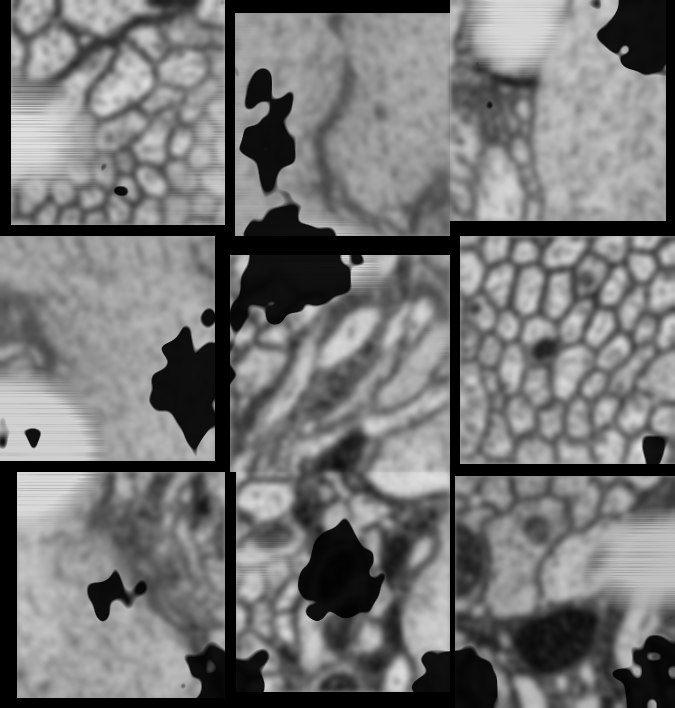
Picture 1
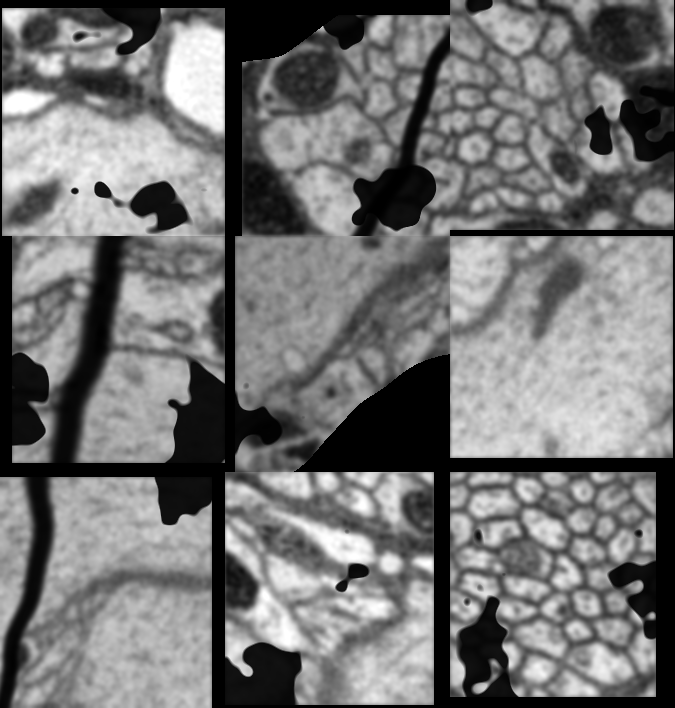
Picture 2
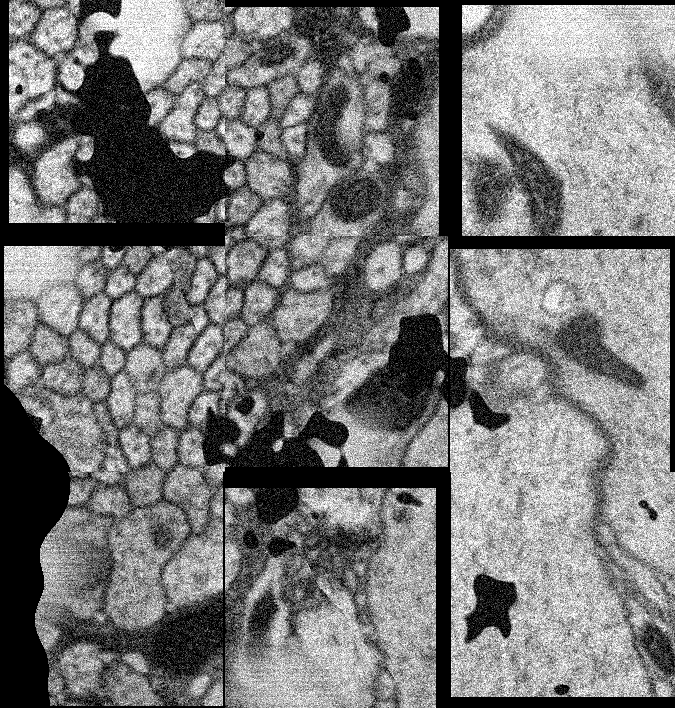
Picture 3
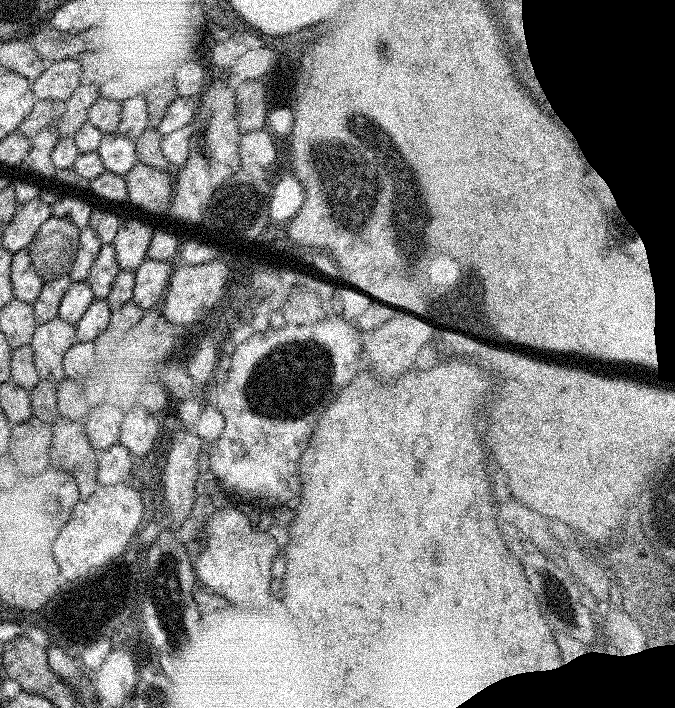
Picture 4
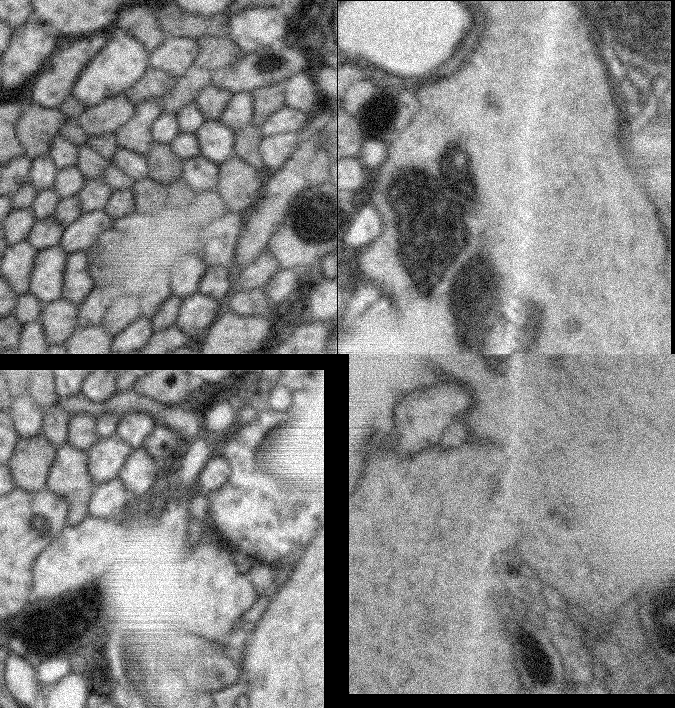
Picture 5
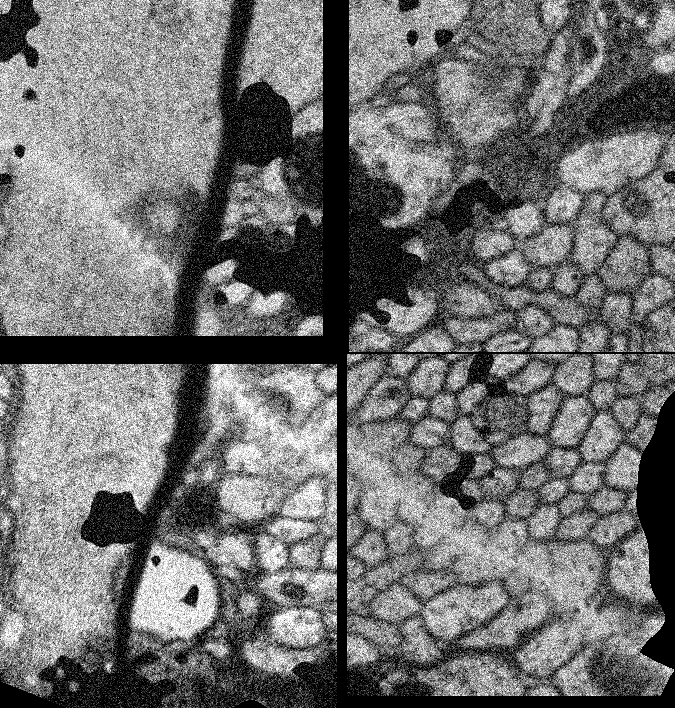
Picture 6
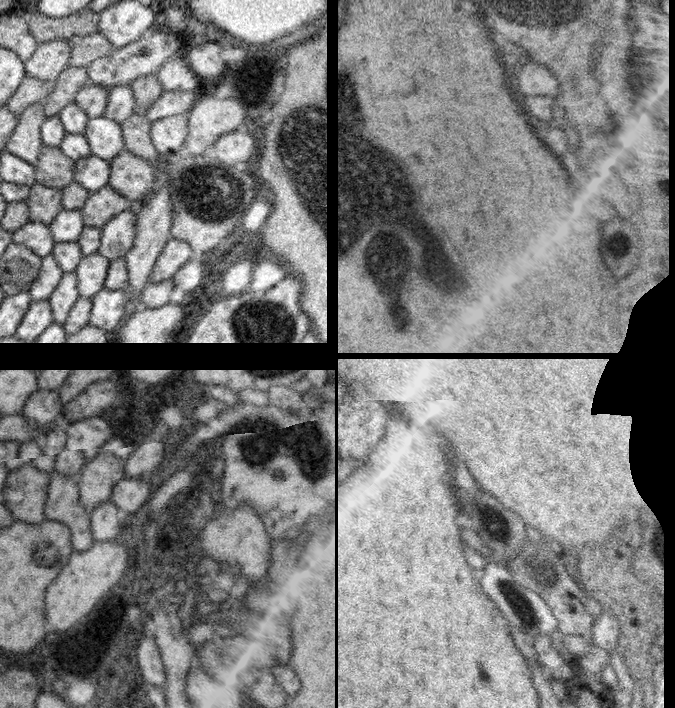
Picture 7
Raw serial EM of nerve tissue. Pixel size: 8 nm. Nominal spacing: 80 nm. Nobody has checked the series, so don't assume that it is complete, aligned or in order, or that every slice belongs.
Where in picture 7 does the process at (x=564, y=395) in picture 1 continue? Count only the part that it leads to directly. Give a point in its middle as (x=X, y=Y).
(x=12, y=385)

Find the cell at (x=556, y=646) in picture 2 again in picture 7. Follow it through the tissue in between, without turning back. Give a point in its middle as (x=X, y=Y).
(x=91, y=275)

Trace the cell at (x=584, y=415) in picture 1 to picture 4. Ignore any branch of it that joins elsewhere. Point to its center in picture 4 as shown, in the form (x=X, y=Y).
(x=72, y=403)

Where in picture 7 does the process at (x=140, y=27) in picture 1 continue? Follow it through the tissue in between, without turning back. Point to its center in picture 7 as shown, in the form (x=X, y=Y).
(x=10, y=32)

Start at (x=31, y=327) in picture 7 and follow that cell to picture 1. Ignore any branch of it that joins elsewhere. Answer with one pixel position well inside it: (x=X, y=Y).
(x=603, y=325)

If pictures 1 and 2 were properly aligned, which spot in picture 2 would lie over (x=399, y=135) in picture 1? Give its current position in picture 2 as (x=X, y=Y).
(x=126, y=685)

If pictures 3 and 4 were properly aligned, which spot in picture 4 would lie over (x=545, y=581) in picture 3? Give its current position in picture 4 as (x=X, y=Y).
(x=450, y=556)

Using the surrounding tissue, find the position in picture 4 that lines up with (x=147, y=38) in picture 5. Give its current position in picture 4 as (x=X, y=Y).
(x=26, y=72)

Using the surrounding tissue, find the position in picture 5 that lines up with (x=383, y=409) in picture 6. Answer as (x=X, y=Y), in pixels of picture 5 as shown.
(x=213, y=233)

